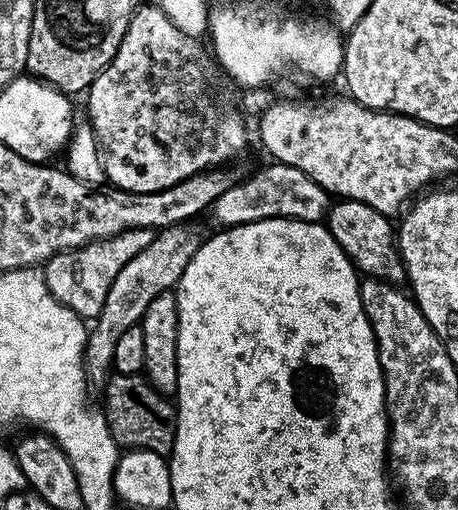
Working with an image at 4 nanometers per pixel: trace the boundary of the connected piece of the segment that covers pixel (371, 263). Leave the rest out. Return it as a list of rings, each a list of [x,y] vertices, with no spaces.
[[[339,199],[330,205],[328,227],[332,238],[336,238],[359,273],[396,285],[406,280],[406,267],[402,265],[402,256],[398,252],[396,228],[391,217],[380,214],[380,210],[372,210],[372,206],[364,202]]]

